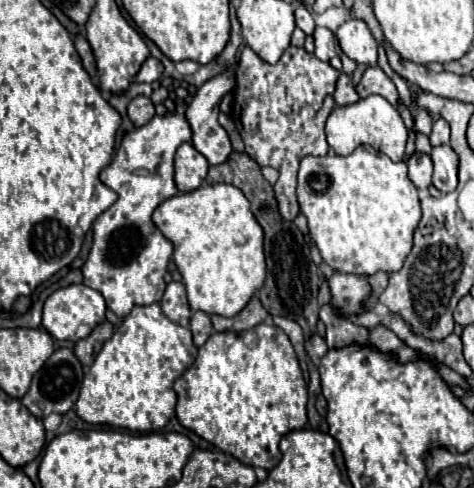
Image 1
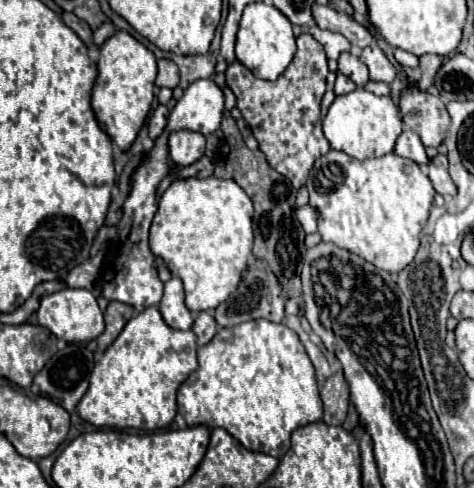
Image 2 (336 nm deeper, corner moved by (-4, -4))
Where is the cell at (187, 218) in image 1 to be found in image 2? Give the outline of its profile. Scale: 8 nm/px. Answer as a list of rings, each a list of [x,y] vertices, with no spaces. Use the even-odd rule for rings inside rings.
[[[193,177],[187,181],[175,181],[161,195],[159,209],[151,223],[149,245],[151,245],[151,251],[167,263],[169,271],[183,281],[187,309],[213,311],[237,289],[253,249],[251,217],[253,217],[253,203],[249,195],[231,179],[217,179],[217,177],[195,179]]]

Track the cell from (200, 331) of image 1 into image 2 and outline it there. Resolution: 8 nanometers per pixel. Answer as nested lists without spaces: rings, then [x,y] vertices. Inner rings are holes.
[[[203,311],[203,313],[199,313],[197,315],[197,319],[195,319],[195,323],[193,323],[193,333],[197,335],[197,343],[199,343],[199,347],[203,347],[203,345],[207,345],[211,339],[213,339],[213,335],[217,333],[217,323],[215,323],[215,319],[213,319],[213,315],[211,313],[207,313],[207,311]]]

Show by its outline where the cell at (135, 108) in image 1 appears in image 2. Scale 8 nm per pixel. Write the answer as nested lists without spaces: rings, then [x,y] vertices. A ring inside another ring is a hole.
[[[159,105],[159,107],[153,111],[153,115],[149,117],[147,131],[149,131],[149,137],[151,137],[151,139],[159,137],[159,133],[163,131],[163,125],[167,123],[167,113],[169,113],[169,109],[167,109],[165,105]]]

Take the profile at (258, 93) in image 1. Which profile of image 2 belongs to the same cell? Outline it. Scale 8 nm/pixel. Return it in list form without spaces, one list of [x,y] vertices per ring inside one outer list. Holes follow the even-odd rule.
[[[309,33],[297,37],[297,53],[277,81],[257,79],[239,61],[231,63],[225,71],[227,85],[237,97],[237,107],[251,127],[259,149],[265,153],[267,163],[287,177],[295,189],[305,185],[315,159],[329,151],[329,141],[321,131],[321,99],[325,95],[327,73],[329,69],[323,47]]]

